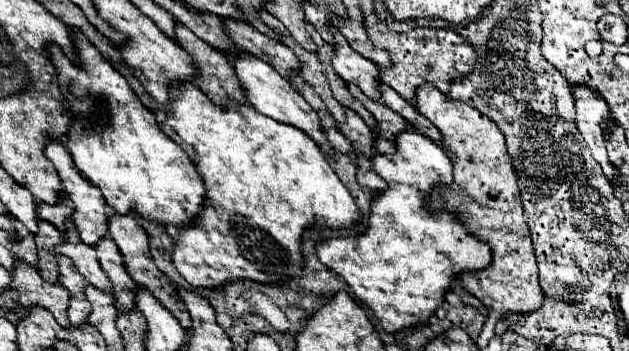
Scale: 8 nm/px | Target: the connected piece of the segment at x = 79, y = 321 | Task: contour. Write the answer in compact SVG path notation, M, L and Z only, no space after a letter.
M71 295L71 305L69 305L69 321L73 327L81 327L83 323L87 323L89 317L89 301L85 299L77 299Z

